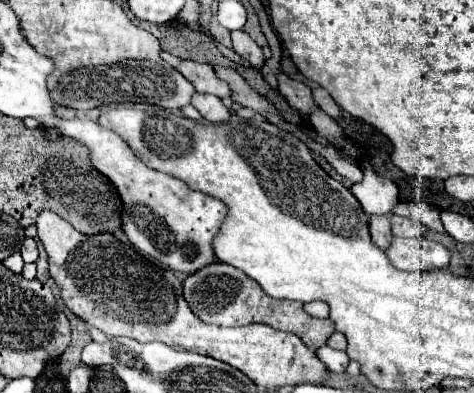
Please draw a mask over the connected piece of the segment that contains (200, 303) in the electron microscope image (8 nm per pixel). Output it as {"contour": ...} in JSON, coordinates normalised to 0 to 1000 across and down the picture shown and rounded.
{"contour":[[[464,664],[426,679],[422,690],[397,700],[384,715],[384,740],[397,781],[430,817],[473,832],[506,832],[527,822],[557,822],[586,842],[612,842],[629,852],[650,888],[667,893],[671,883],[688,878],[692,858],[705,847],[700,812],[667,812],[654,807],[633,766],[608,766],[608,761],[578,761],[553,740],[553,730],[515,700],[515,690],[473,674]]]}

